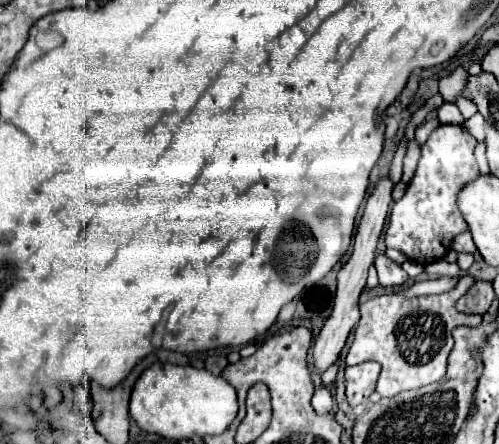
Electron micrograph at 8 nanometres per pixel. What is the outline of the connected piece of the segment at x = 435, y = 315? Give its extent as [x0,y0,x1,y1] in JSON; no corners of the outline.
[346,276,482,396]

